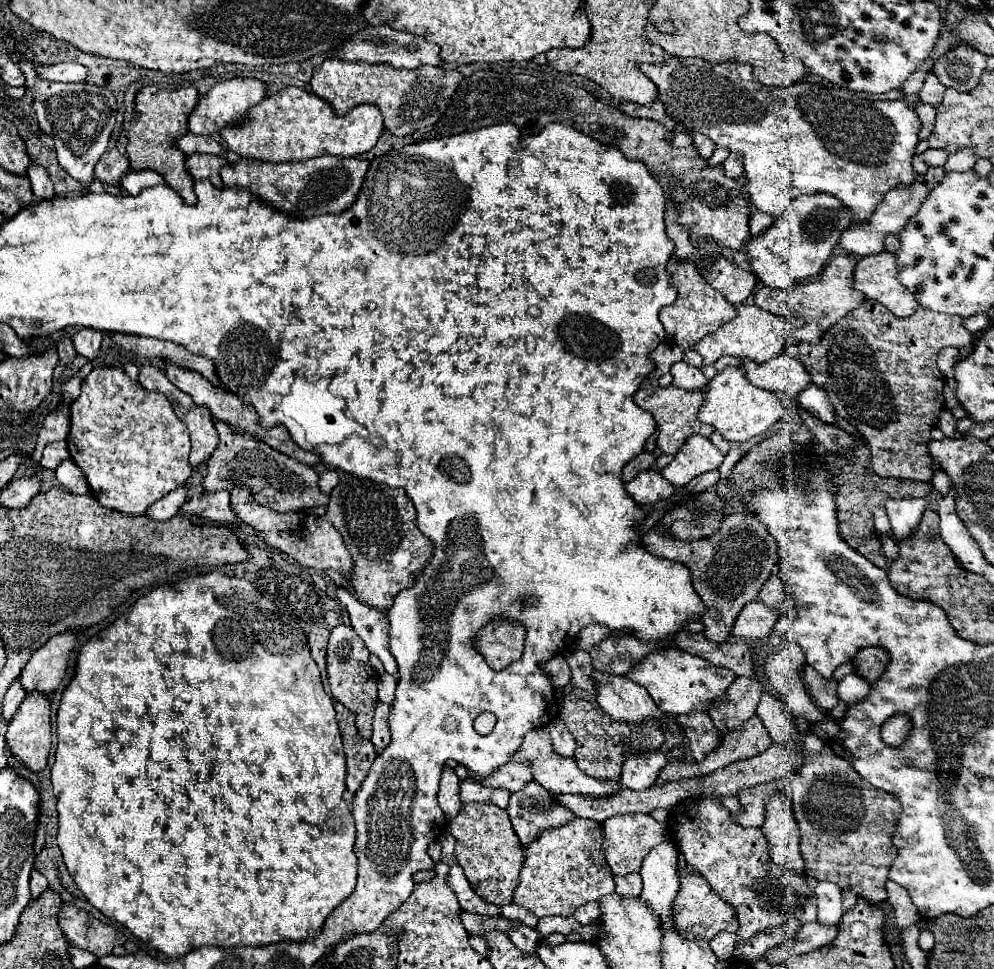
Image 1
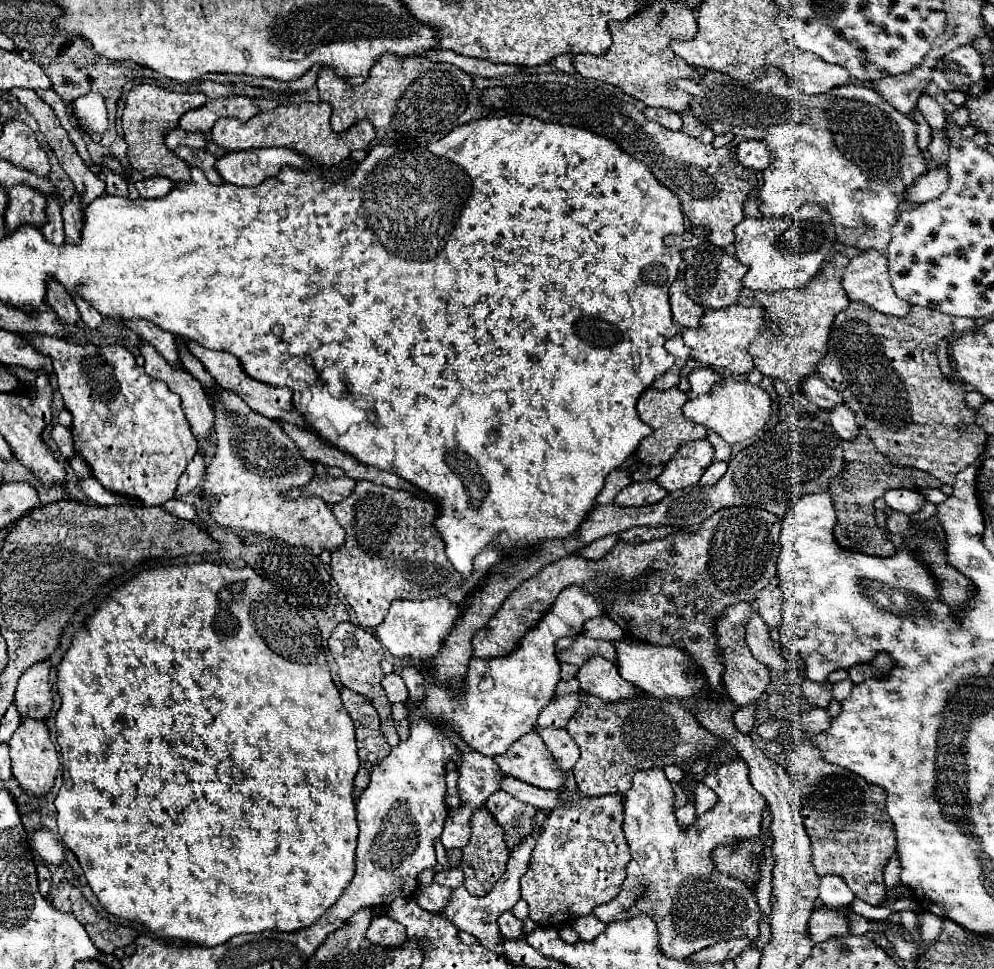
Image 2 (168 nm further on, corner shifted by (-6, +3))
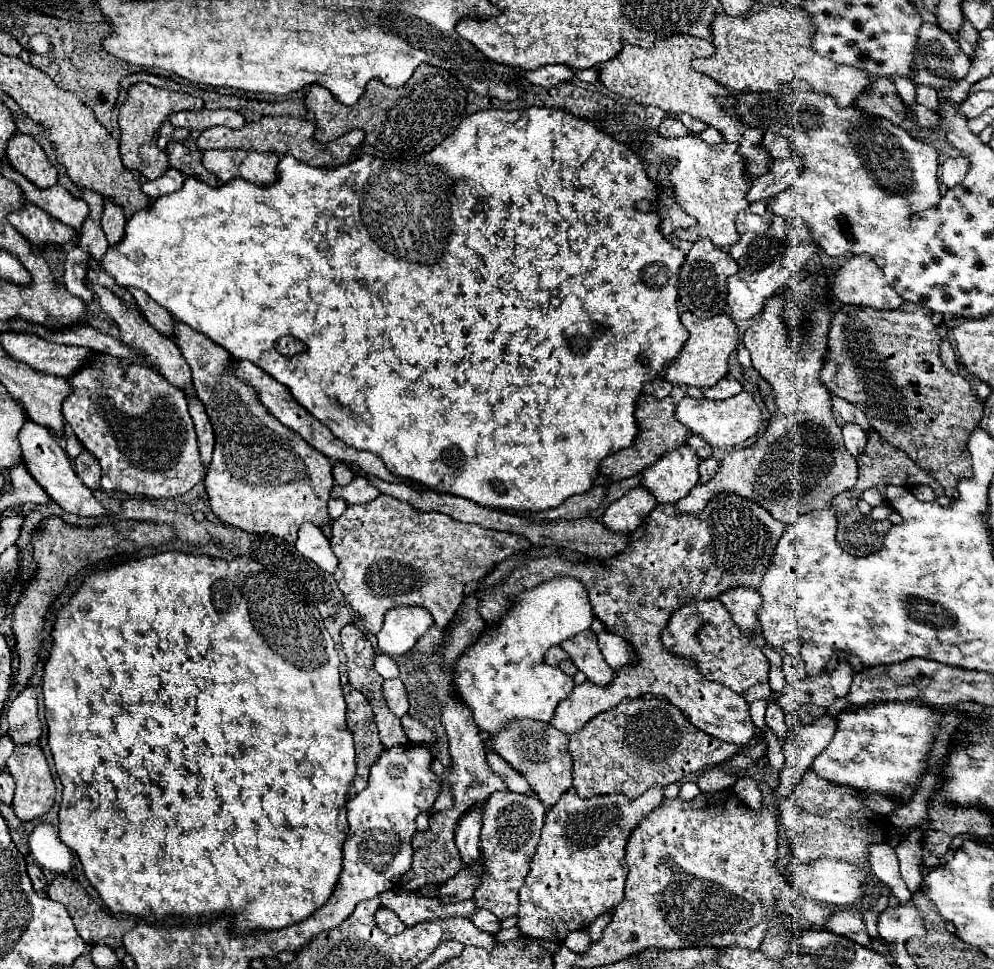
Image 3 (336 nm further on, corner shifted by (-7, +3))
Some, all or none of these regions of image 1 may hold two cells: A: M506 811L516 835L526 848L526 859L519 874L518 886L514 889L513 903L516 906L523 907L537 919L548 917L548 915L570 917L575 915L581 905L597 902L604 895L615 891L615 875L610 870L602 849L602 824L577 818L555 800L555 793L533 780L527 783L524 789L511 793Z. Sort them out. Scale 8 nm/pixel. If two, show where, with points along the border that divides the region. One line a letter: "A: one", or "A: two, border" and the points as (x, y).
A: two, border (577, 818), (572, 818), (560, 826), (547, 828), (526, 848)

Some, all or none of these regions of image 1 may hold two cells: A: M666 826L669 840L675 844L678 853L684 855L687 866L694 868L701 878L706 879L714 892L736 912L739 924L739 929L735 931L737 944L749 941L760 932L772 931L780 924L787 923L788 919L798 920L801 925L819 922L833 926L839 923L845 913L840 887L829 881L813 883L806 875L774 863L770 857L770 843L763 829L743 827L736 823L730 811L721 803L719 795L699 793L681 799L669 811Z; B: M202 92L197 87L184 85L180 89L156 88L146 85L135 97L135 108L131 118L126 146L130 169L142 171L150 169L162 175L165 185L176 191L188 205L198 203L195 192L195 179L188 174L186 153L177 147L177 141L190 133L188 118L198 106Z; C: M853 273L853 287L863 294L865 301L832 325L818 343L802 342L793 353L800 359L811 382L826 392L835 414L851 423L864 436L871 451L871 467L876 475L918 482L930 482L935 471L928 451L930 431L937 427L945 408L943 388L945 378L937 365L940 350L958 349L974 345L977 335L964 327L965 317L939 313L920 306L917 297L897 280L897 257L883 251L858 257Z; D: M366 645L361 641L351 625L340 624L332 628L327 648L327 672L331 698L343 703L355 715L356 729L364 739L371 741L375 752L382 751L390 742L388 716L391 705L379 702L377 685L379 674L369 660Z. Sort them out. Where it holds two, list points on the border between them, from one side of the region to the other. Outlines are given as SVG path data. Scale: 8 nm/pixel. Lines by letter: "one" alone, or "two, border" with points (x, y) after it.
A: two, border (814, 883), (816, 902), (817, 921)
B: one
C: two, border (865, 300), (870, 298), (876, 300), (894, 314), (902, 317), (911, 314), (919, 305)
D: two, border (379, 702), (373, 710), (369, 740)

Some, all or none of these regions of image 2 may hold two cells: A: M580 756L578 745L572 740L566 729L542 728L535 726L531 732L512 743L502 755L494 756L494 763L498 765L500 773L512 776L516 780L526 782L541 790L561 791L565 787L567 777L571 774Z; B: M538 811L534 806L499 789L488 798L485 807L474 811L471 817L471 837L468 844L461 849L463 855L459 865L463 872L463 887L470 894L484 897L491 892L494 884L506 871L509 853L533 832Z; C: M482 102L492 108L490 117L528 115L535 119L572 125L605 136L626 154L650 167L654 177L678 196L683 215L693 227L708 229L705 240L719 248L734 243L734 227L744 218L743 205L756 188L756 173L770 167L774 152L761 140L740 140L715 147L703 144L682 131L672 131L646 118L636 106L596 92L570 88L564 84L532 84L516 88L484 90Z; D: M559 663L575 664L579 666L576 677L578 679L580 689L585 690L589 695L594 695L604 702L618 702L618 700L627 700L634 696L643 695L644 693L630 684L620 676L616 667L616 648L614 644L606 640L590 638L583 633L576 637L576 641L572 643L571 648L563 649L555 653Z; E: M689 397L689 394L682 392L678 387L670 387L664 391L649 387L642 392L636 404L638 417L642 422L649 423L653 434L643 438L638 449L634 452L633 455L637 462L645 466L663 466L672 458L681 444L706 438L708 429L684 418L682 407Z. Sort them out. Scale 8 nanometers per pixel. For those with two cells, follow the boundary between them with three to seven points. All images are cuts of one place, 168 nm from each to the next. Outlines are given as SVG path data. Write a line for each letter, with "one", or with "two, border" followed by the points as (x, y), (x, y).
A: two, border (535, 729), (555, 765), (567, 776)
B: two, border (485, 807), (493, 820), (504, 831), (505, 847), (509, 852)
C: two, border (736, 144), (737, 159), (745, 167), (756, 171)
D: two, border (615, 663), (609, 658), (591, 655), (579, 667)
E: one

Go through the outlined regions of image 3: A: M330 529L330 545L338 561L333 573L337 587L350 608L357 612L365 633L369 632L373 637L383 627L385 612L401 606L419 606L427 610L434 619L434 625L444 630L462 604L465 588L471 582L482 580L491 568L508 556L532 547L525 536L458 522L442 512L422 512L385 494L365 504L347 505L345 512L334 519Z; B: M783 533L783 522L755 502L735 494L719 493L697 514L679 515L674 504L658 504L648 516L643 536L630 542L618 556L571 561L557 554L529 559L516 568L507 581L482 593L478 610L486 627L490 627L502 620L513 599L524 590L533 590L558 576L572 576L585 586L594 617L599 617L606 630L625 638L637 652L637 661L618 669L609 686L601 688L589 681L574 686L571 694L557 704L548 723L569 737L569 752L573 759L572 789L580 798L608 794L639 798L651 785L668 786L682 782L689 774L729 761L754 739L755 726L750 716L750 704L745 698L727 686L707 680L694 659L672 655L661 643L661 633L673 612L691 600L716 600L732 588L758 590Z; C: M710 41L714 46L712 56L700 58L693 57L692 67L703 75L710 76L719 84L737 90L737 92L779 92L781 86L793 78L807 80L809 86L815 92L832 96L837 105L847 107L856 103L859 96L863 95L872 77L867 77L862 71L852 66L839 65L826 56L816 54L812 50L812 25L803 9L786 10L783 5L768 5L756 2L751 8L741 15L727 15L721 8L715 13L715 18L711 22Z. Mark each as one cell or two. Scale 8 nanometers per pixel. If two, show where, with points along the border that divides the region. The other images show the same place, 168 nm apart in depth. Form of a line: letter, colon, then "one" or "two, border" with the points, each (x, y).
A: one
B: two, border (568, 735), (625, 697), (651, 695), (670, 701), (696, 727), (743, 748)
C: one

